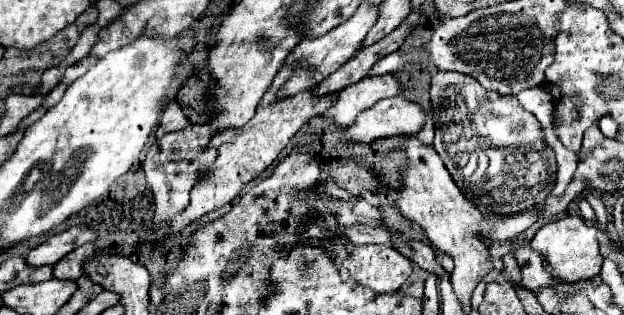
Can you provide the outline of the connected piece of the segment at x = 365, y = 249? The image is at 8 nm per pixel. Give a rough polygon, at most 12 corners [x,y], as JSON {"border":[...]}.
{"border":[[359,245],[341,265],[379,295],[395,295],[411,261],[387,245]]}

